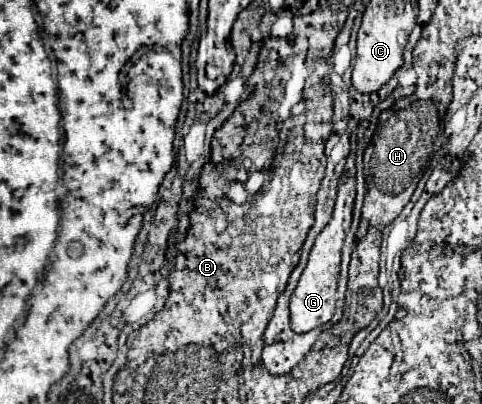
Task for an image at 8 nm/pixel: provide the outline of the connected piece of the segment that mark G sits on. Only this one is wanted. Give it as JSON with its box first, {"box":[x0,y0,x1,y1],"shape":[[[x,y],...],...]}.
{"box":[290,184,356,334],"shape":[[[338,184],[338,198],[336,198],[332,220],[328,222],[328,226],[316,238],[314,248],[310,252],[308,266],[304,268],[304,272],[298,280],[298,286],[290,296],[290,326],[298,334],[326,324],[334,314],[338,272],[340,272],[340,262],[342,262],[340,256],[342,256],[342,248],[344,248],[346,228],[350,228],[350,222],[352,222],[354,198],[356,198],[356,186],[354,184]]]}

